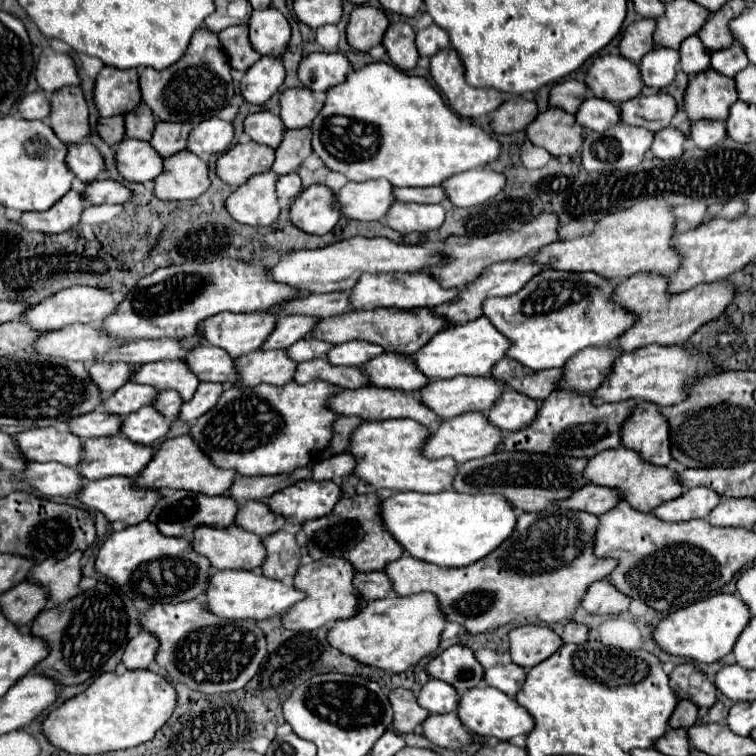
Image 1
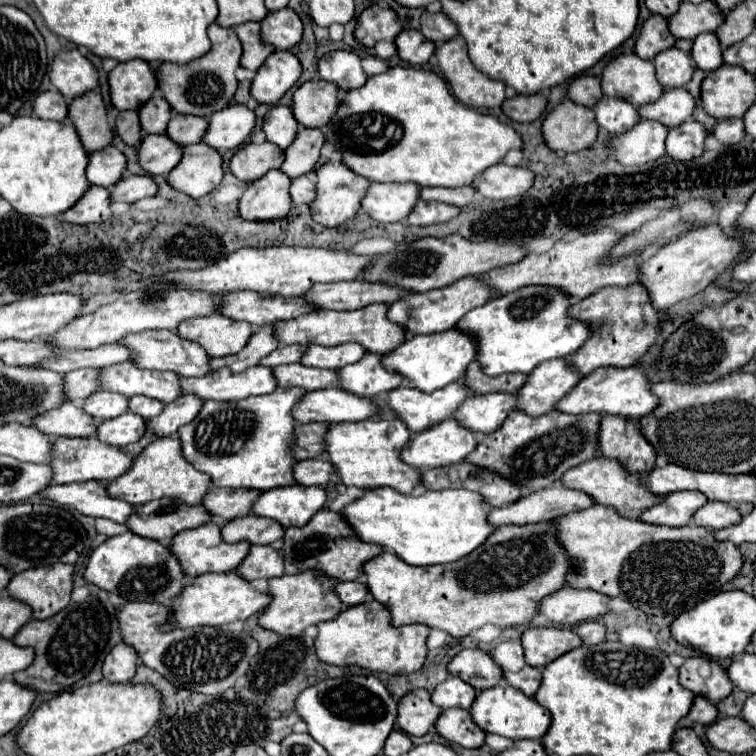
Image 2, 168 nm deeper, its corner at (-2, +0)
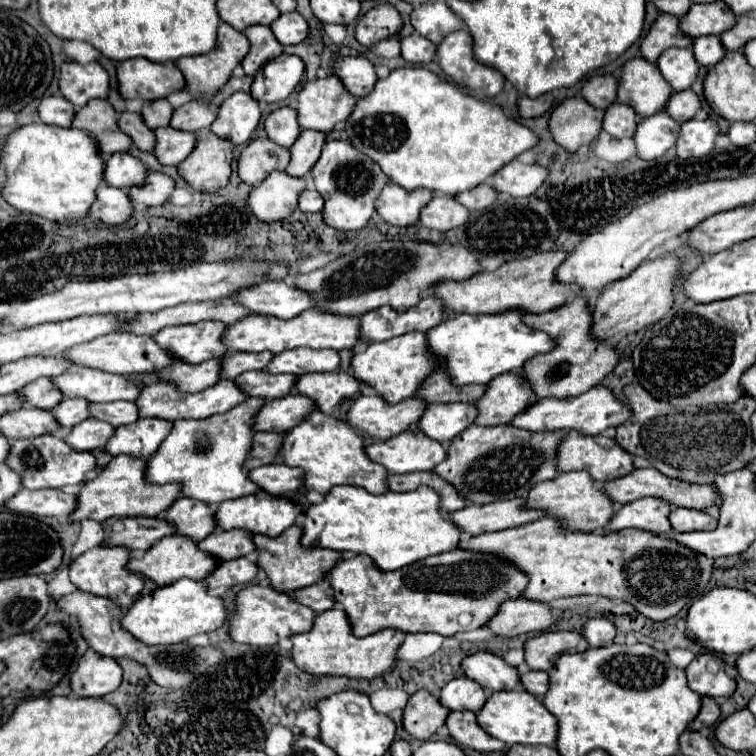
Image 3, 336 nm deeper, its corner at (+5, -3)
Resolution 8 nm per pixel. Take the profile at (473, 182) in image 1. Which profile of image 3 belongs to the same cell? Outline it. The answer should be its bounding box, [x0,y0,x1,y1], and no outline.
[492,159,548,197]

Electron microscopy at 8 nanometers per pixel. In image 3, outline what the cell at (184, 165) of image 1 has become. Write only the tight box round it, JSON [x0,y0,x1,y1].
[178,129,232,191]

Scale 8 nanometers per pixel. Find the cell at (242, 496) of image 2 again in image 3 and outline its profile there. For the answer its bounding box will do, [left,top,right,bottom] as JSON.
[164,497,214,543]

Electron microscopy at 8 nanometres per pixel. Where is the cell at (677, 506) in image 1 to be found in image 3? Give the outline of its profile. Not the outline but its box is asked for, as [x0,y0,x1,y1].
[604,499,672,535]

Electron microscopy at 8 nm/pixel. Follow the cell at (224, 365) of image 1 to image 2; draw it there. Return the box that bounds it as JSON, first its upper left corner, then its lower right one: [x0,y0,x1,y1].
[121,332,211,376]

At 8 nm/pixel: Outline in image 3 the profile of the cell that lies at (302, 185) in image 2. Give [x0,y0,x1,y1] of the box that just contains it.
[298,191,324,213]

